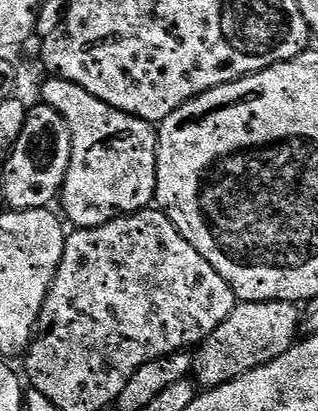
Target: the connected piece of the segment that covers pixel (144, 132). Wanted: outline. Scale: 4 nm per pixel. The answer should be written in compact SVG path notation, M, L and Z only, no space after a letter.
M55 75L43 85L43 101L56 109L70 138L71 162L63 180L61 202L76 230L100 229L111 221L146 209L155 201L159 139L152 122L123 113L89 95L85 87Z

